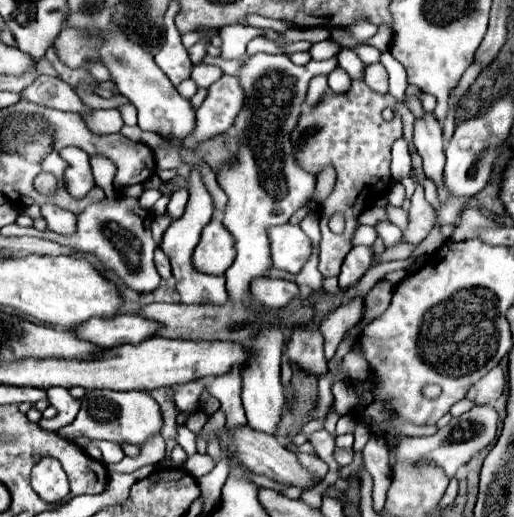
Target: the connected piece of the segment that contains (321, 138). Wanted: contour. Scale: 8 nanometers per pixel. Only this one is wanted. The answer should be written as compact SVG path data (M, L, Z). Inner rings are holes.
M363 80L353 82L347 94L327 92L321 104L313 108L311 114L301 114L297 130L293 130L293 150L297 160L305 170L317 174L325 166L335 166L337 184L331 196L327 198L321 214L321 254L319 254L319 272L327 276L337 276L343 258L351 250L351 238L357 228L359 214L373 206L379 200L391 182L391 146L397 138L403 136L401 118L395 116L393 122L385 122L381 110L389 106L395 108L395 98L391 94L377 94L369 90ZM341 212L345 216L343 234L333 234L329 230L329 218Z

